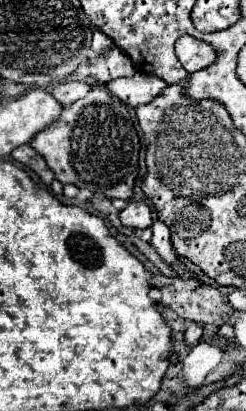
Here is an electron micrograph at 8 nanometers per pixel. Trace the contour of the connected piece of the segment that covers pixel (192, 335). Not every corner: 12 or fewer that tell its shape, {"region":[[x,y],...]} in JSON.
{"region":[[188,323],[186,343],[194,347],[202,337],[202,327]]}

